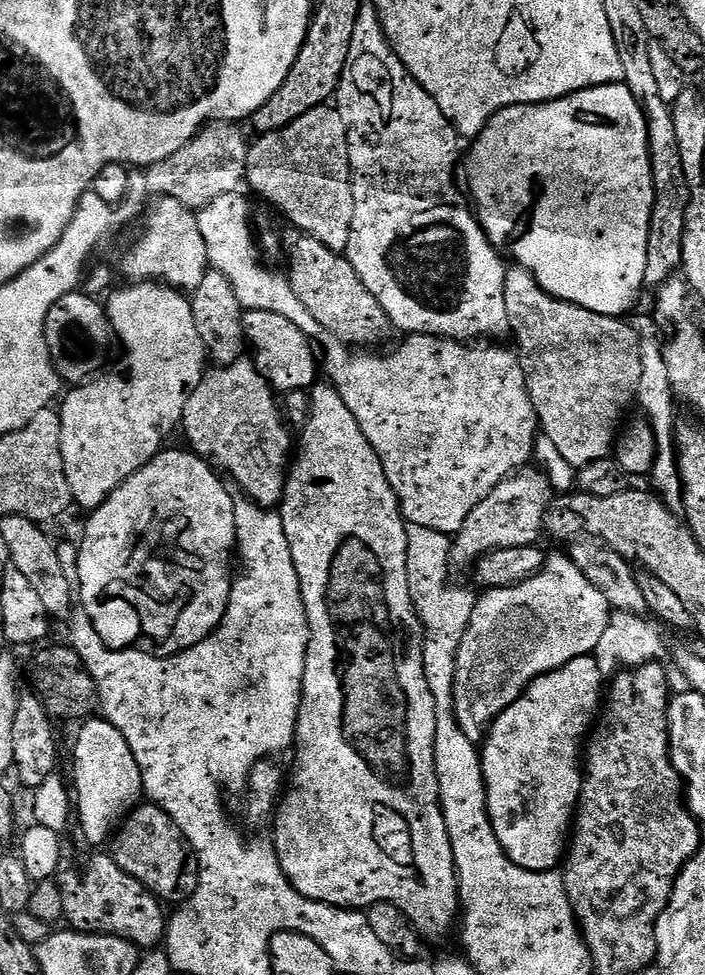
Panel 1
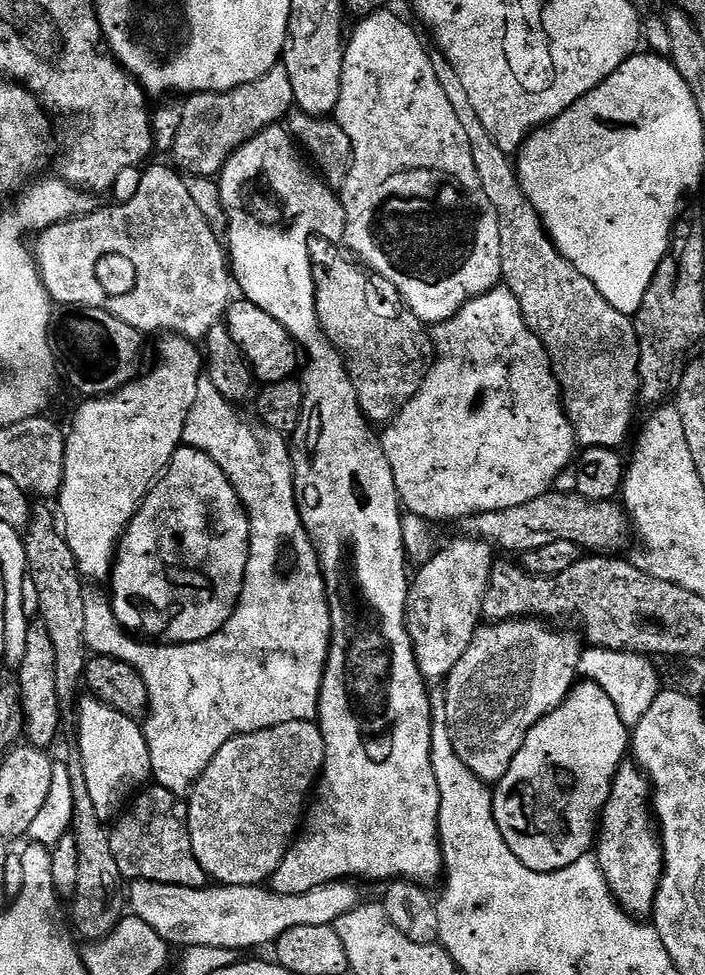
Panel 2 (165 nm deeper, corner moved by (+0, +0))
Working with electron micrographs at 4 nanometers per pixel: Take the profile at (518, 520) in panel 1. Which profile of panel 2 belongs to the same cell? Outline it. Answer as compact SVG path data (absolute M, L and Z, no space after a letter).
M459 538L453 544L448 544L444 549L433 552L432 557L425 564L419 565L420 572L411 577L406 598L406 626L412 639L412 649L416 655L416 661L425 681L447 681L449 674L458 666L462 654L470 646L476 629L481 627L484 615L484 595L490 582L490 574L494 563L494 549L485 540L475 538Z

